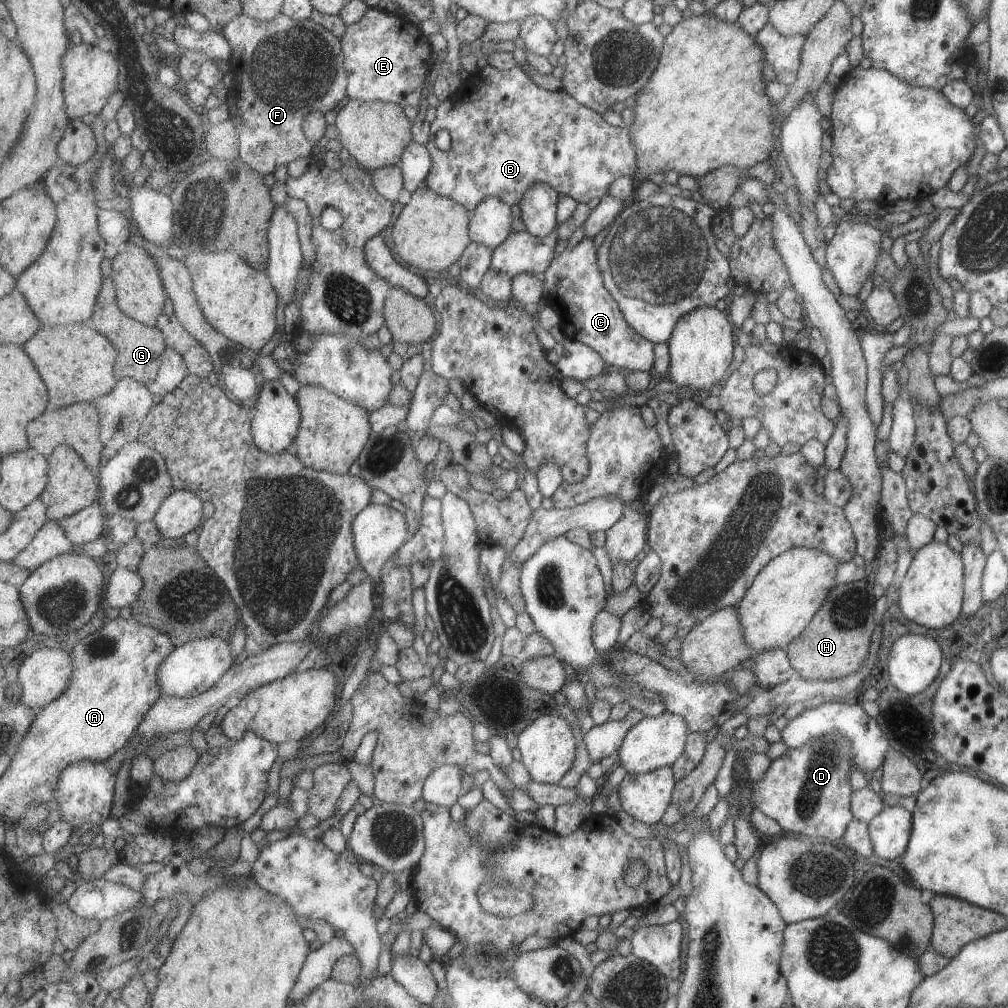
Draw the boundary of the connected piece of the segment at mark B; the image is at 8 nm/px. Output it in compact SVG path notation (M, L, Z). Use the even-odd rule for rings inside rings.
M488 65L472 74L448 102L437 108L433 131L435 134L428 148L434 156L434 170L426 183L441 196L464 204L472 215L488 198L500 198L511 206L521 207L536 184L552 184L562 196L572 196L580 203L603 199L617 179L634 176L638 167L638 149L626 126L608 124L601 114L582 104L564 88L556 92L545 90L521 67L502 71L495 65ZM442 130L452 132L454 146L450 152L440 150L436 144Z

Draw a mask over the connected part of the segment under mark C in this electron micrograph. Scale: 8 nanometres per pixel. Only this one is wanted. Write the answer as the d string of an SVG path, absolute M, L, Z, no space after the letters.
M585 237L573 250L565 250L558 255L554 264L544 276L548 306L555 309L563 317L567 331L575 340L588 344L604 360L605 364L617 366L625 373L628 371L650 372L655 362L655 345L645 340L636 330L629 326L622 312L603 282L603 272L599 268L599 256L593 240Z

